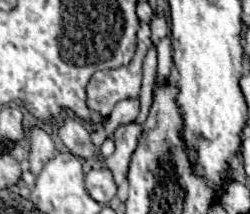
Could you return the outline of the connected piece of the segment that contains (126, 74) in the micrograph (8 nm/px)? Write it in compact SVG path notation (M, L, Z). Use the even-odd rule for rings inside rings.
M140 23L138 49L130 65L110 71L98 71L88 83L88 105L100 115L110 115L114 105L122 99L134 99L140 95L142 61L150 47L150 25Z

